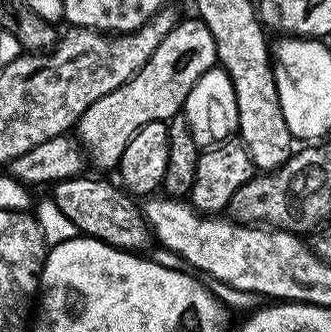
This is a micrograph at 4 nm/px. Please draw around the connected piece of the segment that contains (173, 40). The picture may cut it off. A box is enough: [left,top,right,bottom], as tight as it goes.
[77,17,217,171]

